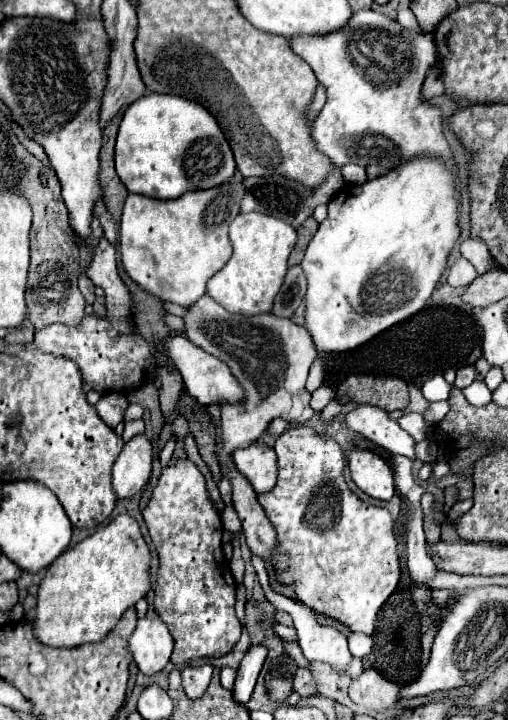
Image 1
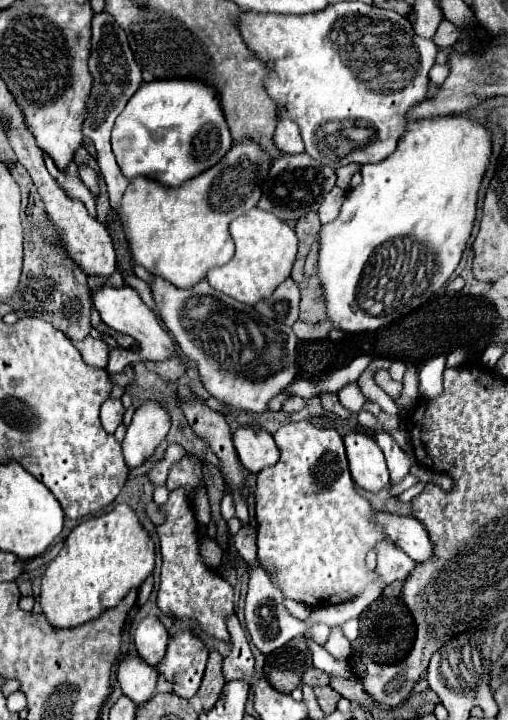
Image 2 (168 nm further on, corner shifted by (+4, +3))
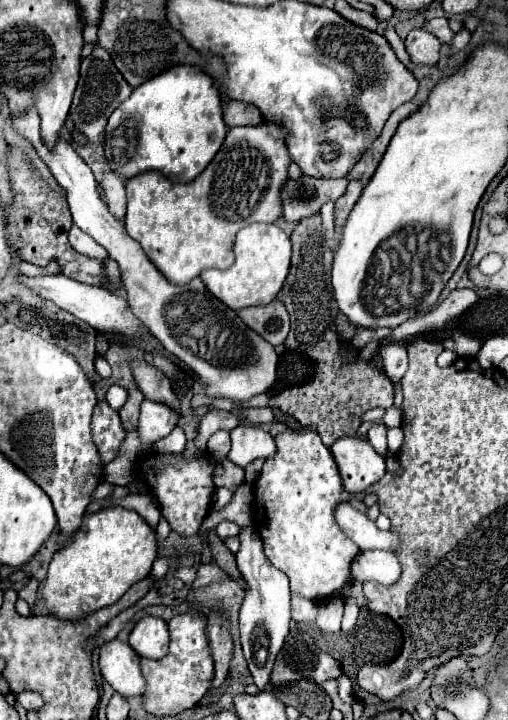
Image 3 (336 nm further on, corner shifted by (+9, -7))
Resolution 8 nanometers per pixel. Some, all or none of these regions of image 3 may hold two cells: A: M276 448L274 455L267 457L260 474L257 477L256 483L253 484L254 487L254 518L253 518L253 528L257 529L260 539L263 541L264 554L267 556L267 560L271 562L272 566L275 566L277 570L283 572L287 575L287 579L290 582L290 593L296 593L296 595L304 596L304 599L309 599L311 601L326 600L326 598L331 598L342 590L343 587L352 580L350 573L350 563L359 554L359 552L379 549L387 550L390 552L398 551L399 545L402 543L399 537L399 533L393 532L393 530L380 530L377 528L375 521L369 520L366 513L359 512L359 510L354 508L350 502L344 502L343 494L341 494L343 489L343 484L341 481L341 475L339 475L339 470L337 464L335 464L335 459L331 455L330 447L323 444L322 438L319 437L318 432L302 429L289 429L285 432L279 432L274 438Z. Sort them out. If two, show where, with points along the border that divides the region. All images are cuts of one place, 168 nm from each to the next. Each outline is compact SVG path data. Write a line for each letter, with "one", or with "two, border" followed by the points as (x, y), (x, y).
A: two, border (341, 501), (333, 510), (335, 523), (361, 551)

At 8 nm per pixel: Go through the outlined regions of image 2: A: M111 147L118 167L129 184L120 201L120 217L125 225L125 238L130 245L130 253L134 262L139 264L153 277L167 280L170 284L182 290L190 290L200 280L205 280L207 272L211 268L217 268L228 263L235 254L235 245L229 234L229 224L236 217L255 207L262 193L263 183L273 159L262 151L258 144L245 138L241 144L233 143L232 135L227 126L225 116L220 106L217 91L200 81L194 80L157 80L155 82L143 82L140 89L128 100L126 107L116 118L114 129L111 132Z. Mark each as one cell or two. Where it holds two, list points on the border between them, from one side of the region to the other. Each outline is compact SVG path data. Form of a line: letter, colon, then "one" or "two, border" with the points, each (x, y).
A: two, border (233, 143), (214, 165), (174, 187), (143, 176), (134, 177), (129, 181)

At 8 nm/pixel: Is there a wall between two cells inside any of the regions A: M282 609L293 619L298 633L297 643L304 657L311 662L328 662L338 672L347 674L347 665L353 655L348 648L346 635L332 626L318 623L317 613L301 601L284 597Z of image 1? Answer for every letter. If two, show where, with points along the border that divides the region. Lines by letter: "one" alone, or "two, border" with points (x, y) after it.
A: one

